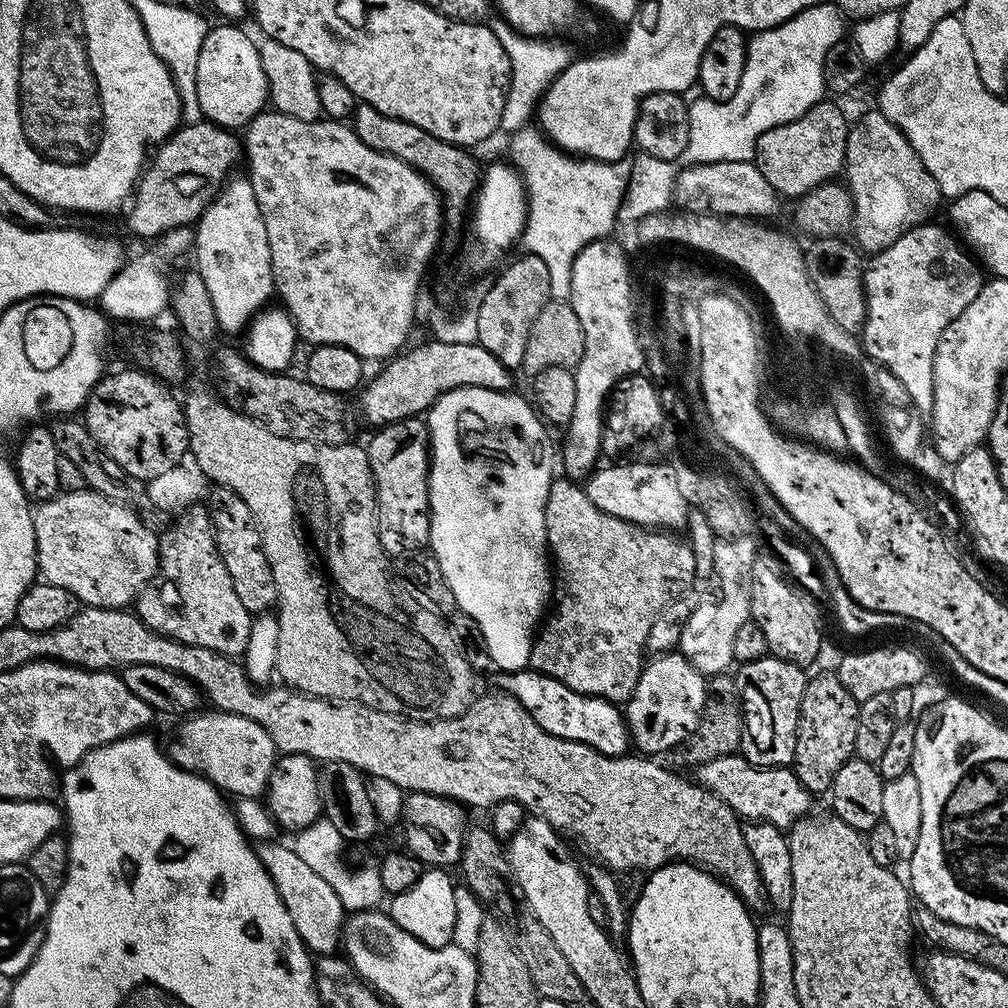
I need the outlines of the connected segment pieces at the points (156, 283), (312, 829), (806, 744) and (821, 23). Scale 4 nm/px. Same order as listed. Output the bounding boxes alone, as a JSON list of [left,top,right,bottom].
[[98,226,195,322],[292,816,384,913],[794,671,860,794],[684,3,846,164]]

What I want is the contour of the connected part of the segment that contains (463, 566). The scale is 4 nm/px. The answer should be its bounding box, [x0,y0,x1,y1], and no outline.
[426,388,554,672]

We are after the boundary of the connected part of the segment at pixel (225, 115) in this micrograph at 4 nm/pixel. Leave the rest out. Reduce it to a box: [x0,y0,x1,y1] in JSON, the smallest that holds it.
[198,22,269,130]

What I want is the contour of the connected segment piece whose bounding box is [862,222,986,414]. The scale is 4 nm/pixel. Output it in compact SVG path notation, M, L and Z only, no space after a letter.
M936 222L919 224L917 228L911 228L909 232L902 234L902 238L898 238L890 246L875 253L867 261L864 270L866 318L862 341L865 353L902 385L912 399L911 407L920 414L928 414L932 410L934 354L946 326L951 320L958 318L958 314L962 314L962 310L966 310L966 306L970 306L974 298L978 298L978 290L986 283L981 265L965 251L961 241L948 228L947 230L939 228Z

